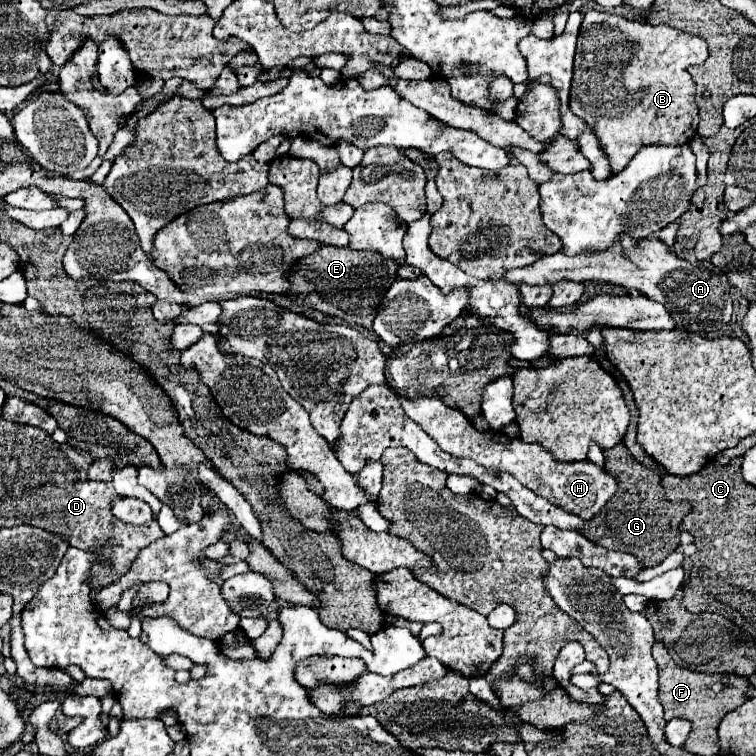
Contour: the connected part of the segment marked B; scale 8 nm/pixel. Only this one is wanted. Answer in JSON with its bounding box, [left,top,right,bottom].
[570,11,708,173]

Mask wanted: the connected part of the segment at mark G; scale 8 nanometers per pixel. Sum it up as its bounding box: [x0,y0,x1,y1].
[578,443,692,567]

